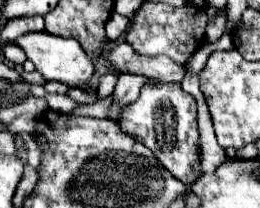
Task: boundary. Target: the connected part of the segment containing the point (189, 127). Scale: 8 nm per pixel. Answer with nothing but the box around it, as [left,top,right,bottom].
[120,83,198,183]

